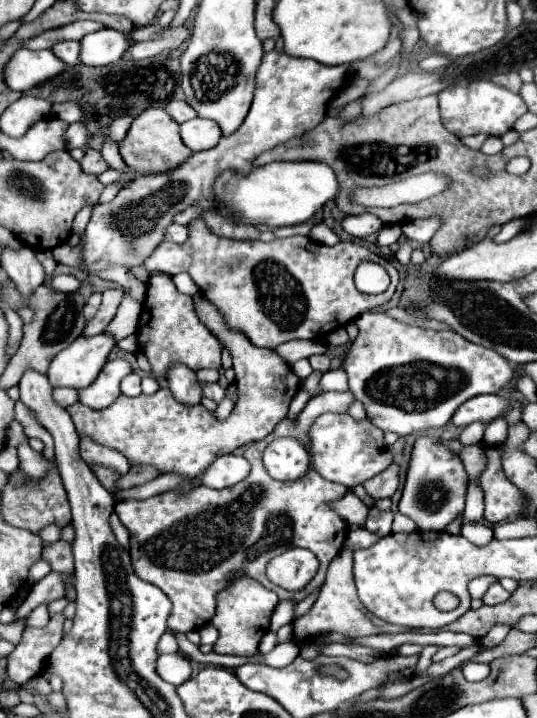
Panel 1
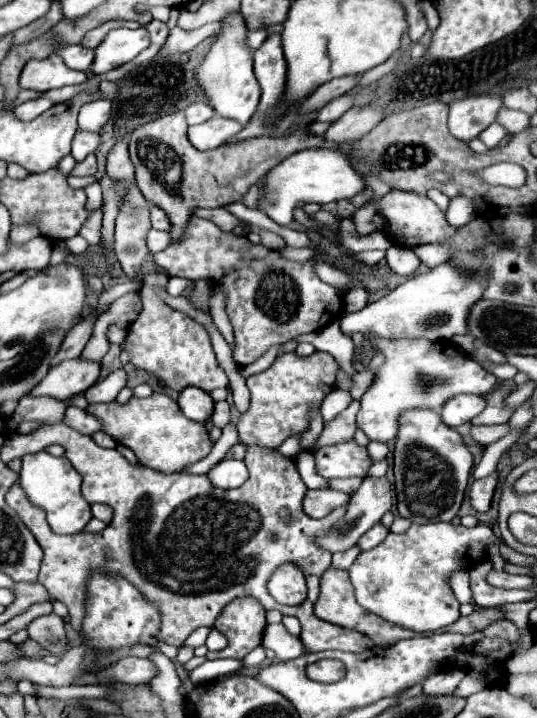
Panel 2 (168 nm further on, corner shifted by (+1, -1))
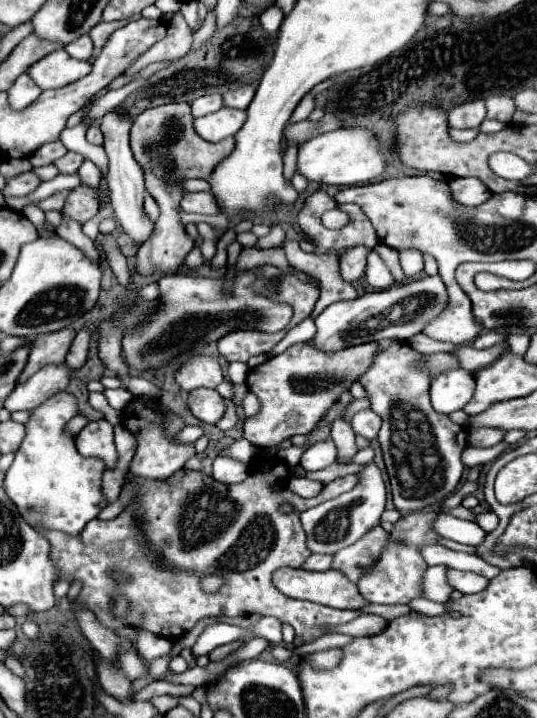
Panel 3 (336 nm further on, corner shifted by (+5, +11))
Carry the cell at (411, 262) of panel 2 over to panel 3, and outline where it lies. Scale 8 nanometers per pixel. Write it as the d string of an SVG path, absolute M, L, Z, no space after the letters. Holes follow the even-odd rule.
M399 250L399 260L405 276L417 276L423 270L423 256L419 250Z

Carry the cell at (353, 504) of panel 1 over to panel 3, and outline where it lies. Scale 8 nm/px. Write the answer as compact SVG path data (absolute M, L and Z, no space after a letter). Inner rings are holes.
M289 476L289 480L287 480L287 488L293 490L295 494L303 496L303 498L317 496L323 490L323 486L325 486L323 482L309 480L309 478L293 478L293 476Z

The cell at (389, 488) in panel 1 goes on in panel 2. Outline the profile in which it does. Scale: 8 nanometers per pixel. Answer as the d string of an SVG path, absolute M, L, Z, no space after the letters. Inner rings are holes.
M365 478L361 488L351 496L349 504L347 504L347 512L345 516L335 522L327 534L323 536L317 536L315 538L315 544L321 548L321 550L327 550L331 554L335 552L345 552L349 548L353 548L357 544L357 540L369 530L373 528L377 522L381 522L383 514L389 512L393 506L393 498L391 498L391 484L387 482L387 478Z

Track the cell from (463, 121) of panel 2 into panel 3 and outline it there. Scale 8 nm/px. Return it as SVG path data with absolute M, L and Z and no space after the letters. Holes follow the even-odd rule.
M473 100L451 108L449 126L451 128L479 128L485 118L485 100Z

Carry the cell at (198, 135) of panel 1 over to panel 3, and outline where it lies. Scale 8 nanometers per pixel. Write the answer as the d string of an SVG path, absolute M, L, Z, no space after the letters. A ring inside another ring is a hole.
M223 106L221 110L209 114L209 116L201 116L193 122L195 132L207 140L207 142L219 142L227 136L237 134L237 130L243 126L247 114L245 110L235 110L235 108L227 108Z

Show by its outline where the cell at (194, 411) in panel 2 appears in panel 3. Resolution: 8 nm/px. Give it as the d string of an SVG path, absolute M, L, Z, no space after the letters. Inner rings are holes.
M197 388L197 390L189 392L187 406L195 418L199 418L201 422L207 422L207 424L217 424L219 416L223 416L223 412L225 412L223 398L211 388Z

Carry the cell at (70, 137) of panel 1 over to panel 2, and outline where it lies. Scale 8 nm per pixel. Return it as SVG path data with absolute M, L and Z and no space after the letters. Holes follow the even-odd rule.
M77 132L73 138L73 152L71 156L75 160L83 160L85 156L89 156L91 152L97 150L99 146L99 134L91 134L91 132Z

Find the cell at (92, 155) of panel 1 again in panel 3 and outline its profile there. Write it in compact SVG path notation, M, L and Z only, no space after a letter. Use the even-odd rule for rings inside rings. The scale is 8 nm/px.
M67 152L63 158L55 160L55 166L59 168L61 174L73 174L73 172L79 170L79 166L83 164L83 160L85 160L85 158L83 158L81 154L77 154L77 152Z

